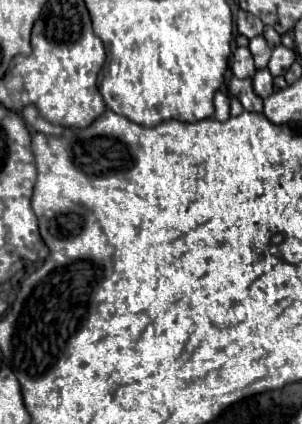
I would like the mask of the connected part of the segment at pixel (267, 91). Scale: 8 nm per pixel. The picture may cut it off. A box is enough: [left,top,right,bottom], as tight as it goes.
[252,68,274,98]

